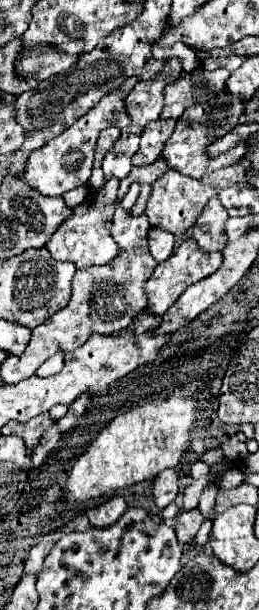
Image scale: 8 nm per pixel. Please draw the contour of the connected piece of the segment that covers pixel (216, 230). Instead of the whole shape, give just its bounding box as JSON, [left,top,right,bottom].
[193,197,229,251]

